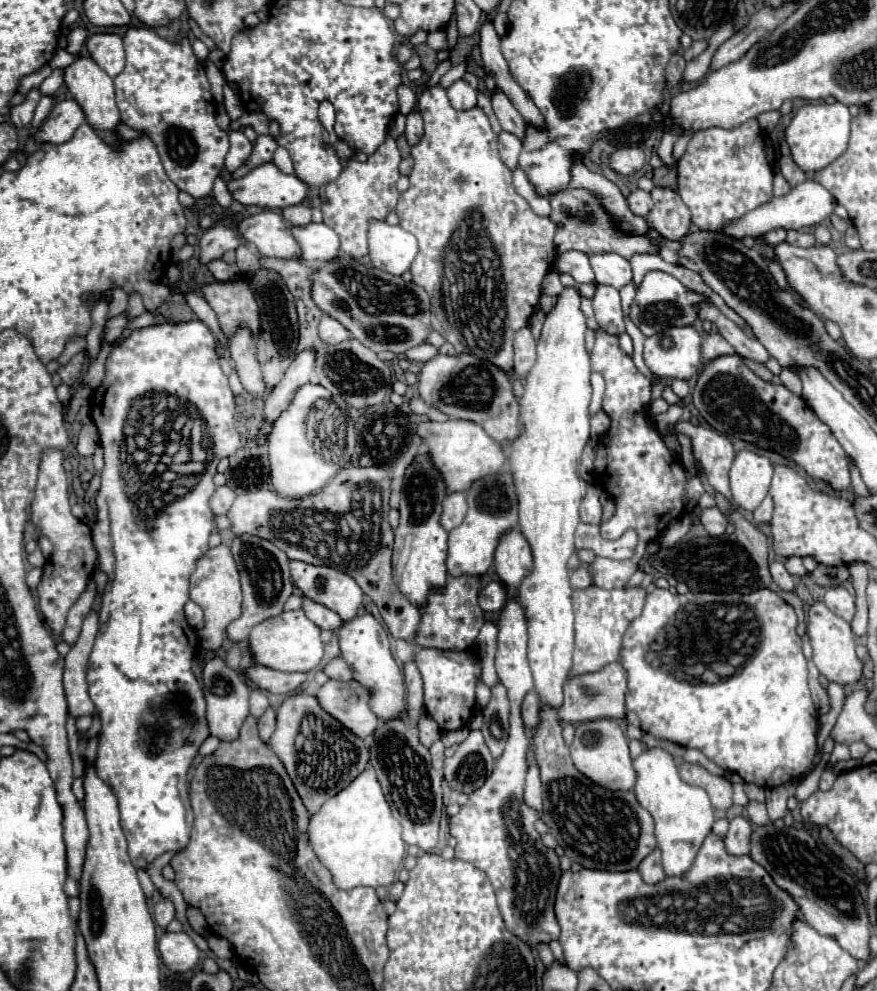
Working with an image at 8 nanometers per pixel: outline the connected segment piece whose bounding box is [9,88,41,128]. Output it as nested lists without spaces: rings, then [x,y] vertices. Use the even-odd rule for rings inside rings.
[[[33,88],[33,90],[27,94],[27,100],[25,100],[23,104],[19,104],[19,108],[13,108],[13,110],[11,110],[9,118],[11,118],[11,124],[13,124],[15,128],[25,128],[25,126],[31,122],[33,110],[35,110],[39,98],[41,98],[39,88]]]

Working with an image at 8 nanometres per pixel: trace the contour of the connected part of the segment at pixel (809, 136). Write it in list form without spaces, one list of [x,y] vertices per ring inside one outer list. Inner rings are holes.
[[[807,104],[797,110],[789,126],[785,128],[785,140],[791,150],[793,162],[807,174],[815,174],[837,160],[849,142],[849,108],[845,104]]]

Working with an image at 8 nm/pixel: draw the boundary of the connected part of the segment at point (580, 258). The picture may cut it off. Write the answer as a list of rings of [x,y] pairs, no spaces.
[[[569,250],[569,252],[559,254],[557,268],[559,268],[559,272],[571,274],[577,284],[581,284],[581,282],[595,282],[593,270],[589,266],[589,256],[585,252]]]

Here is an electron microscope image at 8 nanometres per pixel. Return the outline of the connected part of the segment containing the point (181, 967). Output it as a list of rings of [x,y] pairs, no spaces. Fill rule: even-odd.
[[[185,932],[163,934],[159,940],[159,952],[165,966],[175,972],[193,970],[201,958],[201,950]]]

